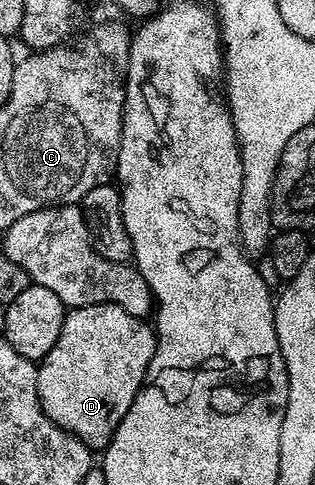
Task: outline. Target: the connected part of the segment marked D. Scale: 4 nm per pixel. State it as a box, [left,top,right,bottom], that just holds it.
[37,302,154,451]

